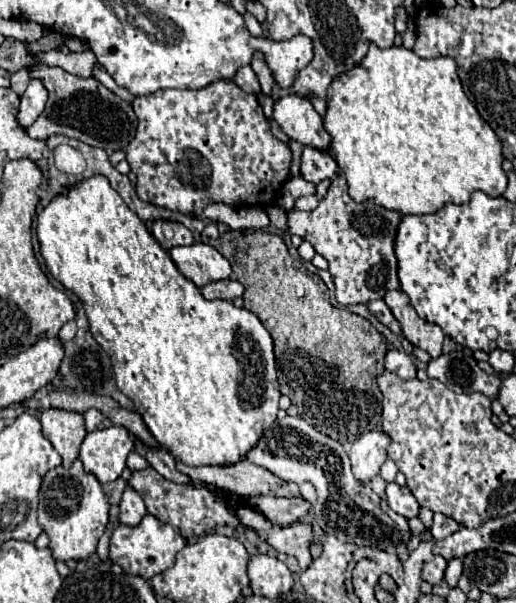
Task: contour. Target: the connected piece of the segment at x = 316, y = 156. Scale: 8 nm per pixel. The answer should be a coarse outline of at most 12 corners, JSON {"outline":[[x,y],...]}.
{"outline":[[305,146],[300,173],[319,184],[337,174],[337,162],[329,150]]}

